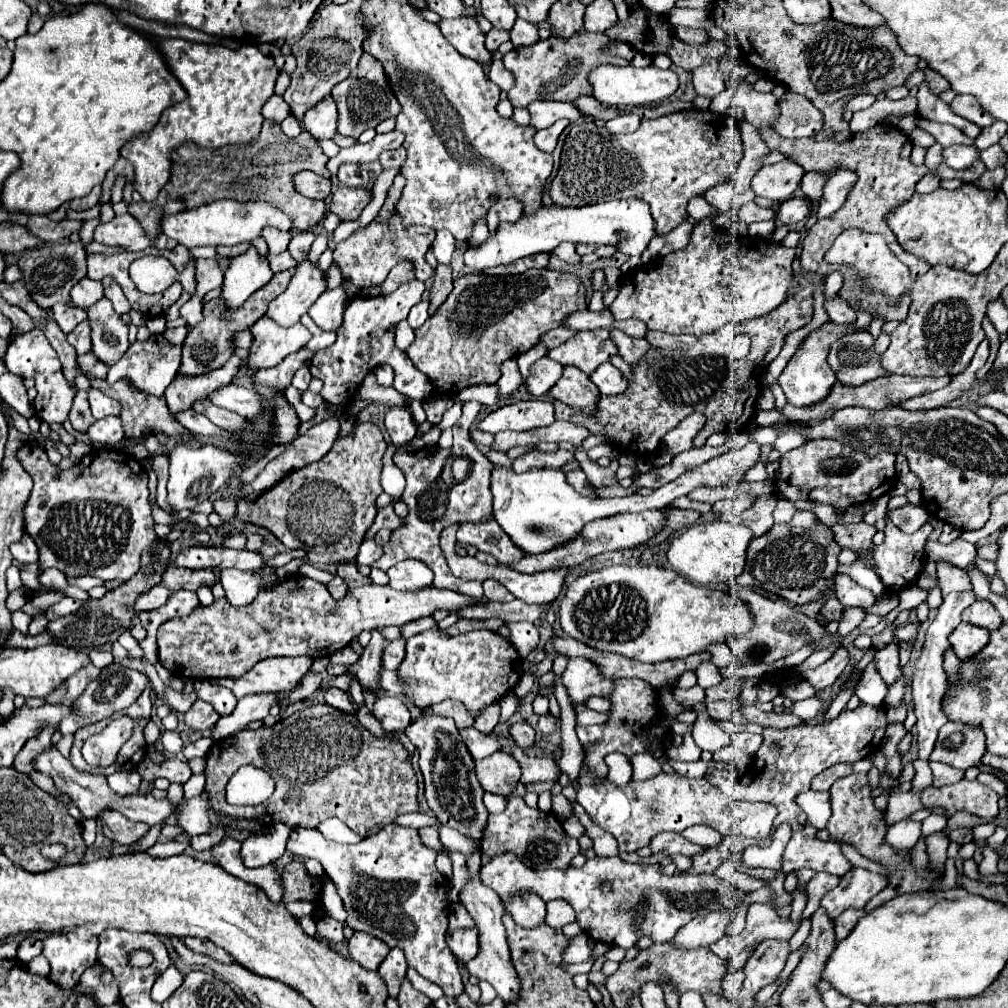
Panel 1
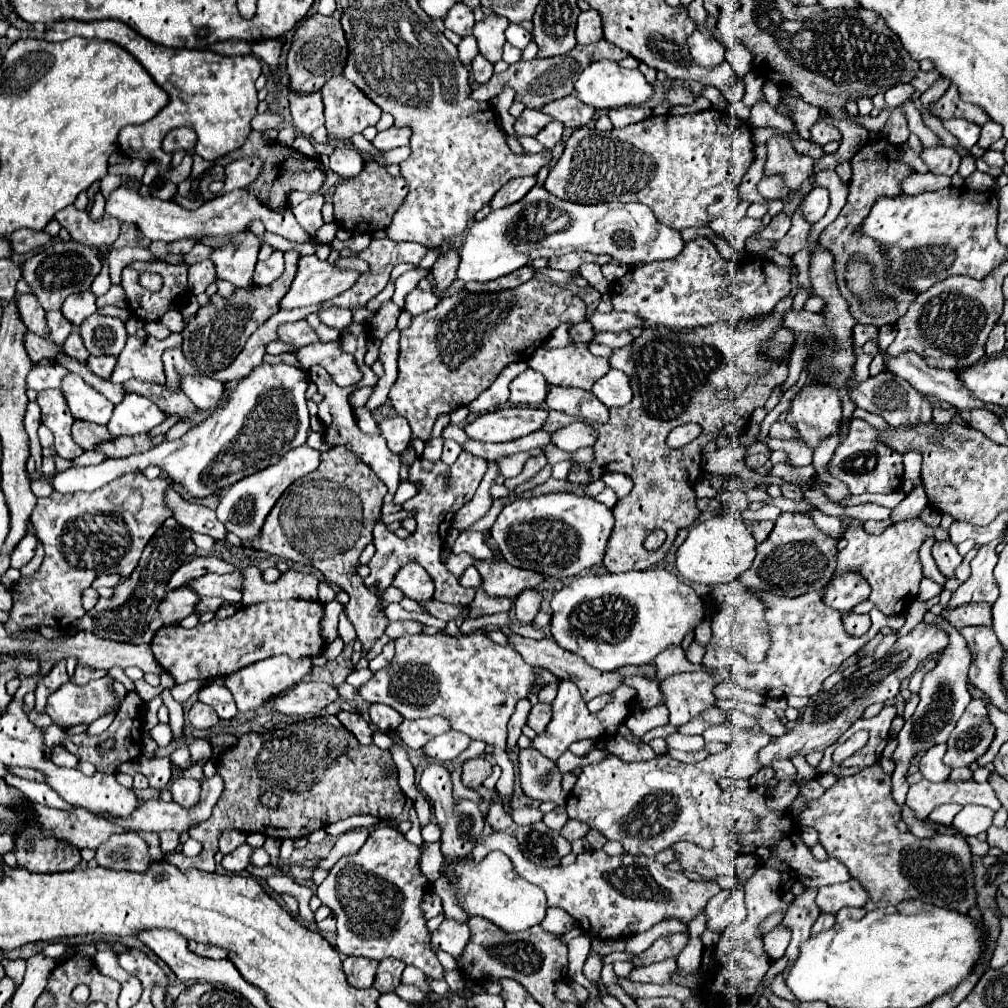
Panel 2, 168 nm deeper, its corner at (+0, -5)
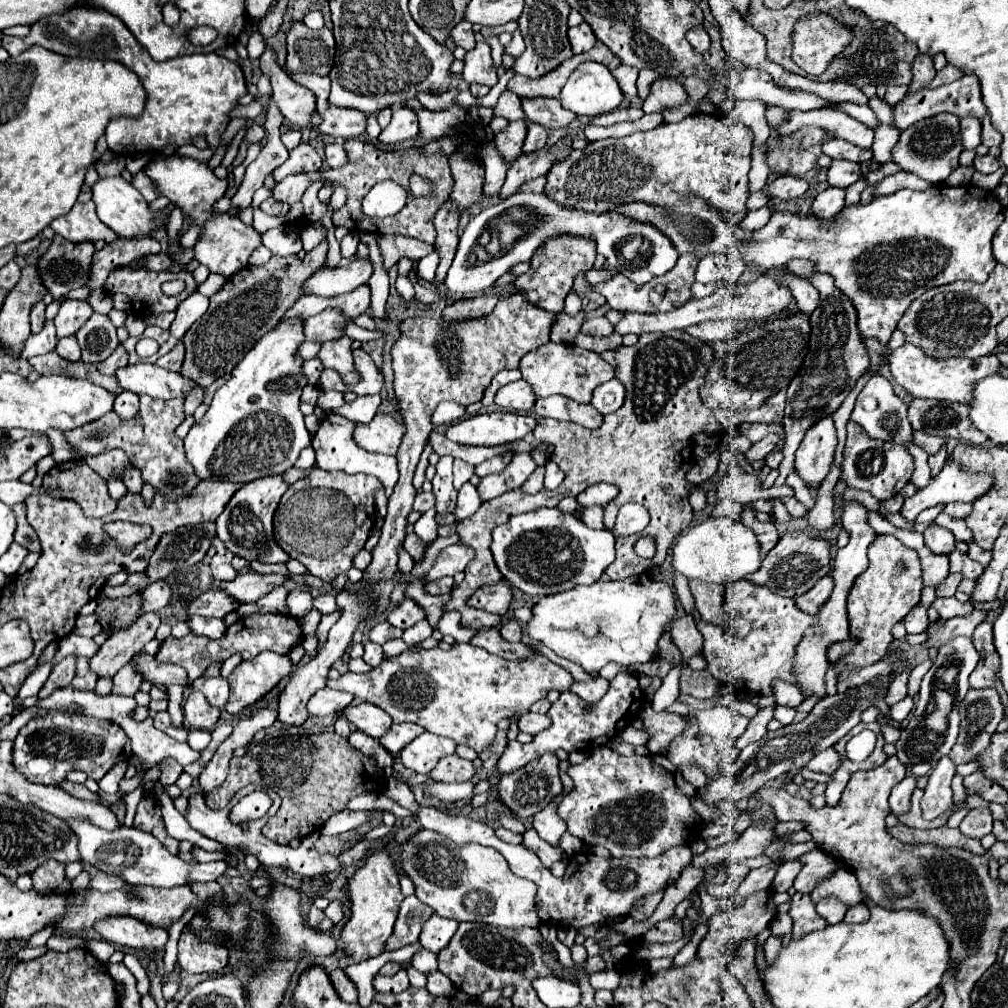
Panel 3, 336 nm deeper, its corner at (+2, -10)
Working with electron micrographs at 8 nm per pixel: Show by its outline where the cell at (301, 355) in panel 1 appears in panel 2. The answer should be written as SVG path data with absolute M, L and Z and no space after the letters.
M339 340L315 342L309 346L303 346L297 350L297 360L305 370L309 370L315 364L323 366L331 374L331 378L337 382L337 386L343 386L343 388L353 386L363 378L353 356L341 350Z

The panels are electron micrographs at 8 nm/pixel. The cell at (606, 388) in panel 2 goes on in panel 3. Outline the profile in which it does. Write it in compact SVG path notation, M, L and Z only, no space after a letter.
M611 379L607 383L601 383L593 391L591 405L601 415L607 415L607 413L615 413L623 405L623 401L625 401L625 387L617 379Z

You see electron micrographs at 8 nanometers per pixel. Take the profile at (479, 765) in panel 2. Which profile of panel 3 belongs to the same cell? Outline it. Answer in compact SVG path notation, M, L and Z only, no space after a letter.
M449 755L449 757L443 757L437 767L429 773L429 777L433 781L443 781L443 783L463 783L463 781L471 781L475 775L475 767L471 761L467 759L461 759L457 755Z

